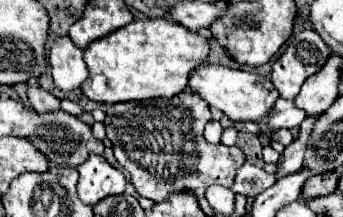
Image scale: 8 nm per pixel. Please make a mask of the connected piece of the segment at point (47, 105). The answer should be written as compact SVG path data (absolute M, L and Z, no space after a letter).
M27 84L27 98L37 112L59 110L59 98L37 84Z

